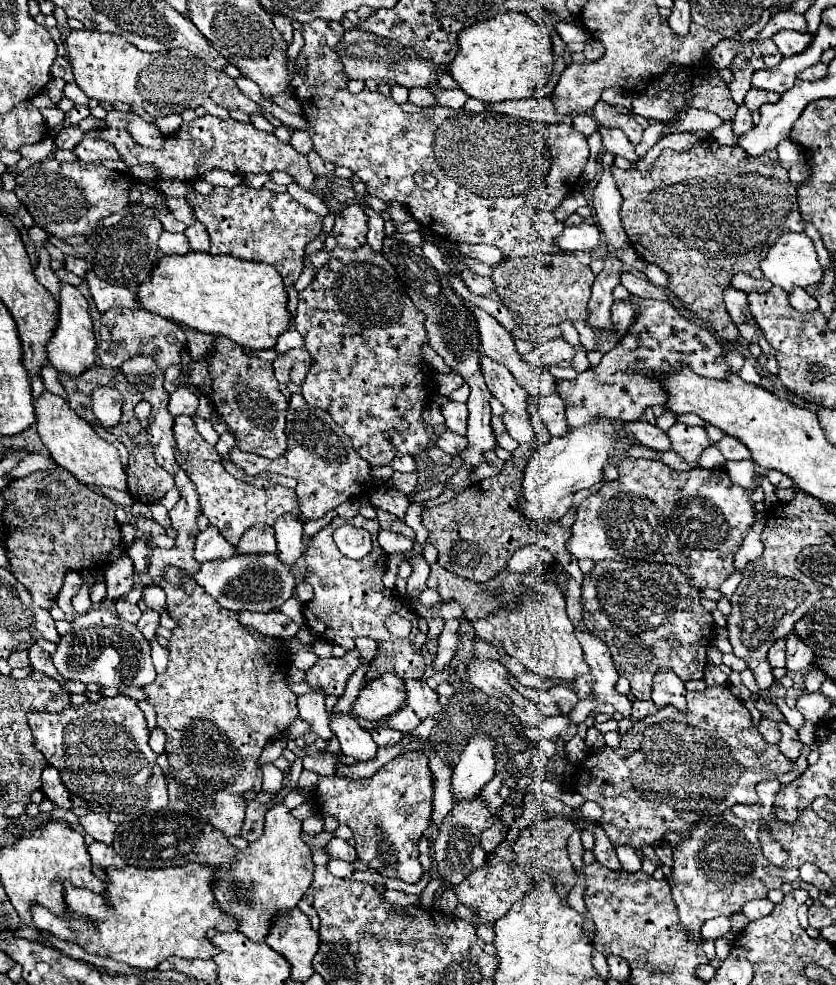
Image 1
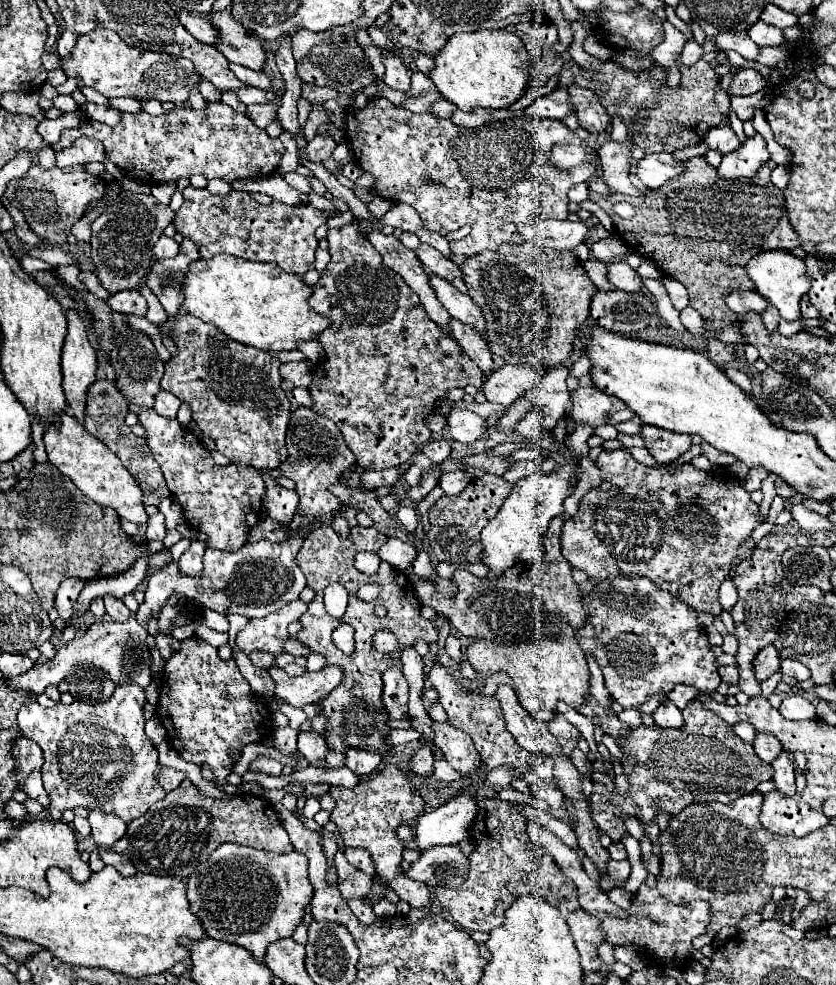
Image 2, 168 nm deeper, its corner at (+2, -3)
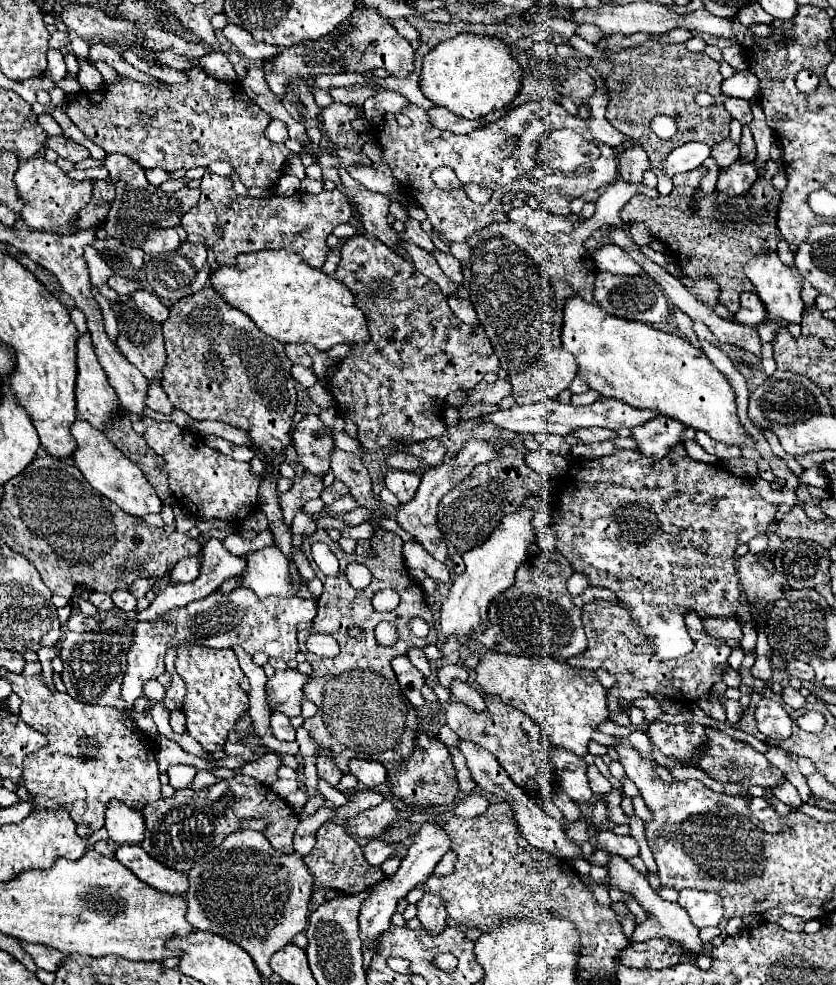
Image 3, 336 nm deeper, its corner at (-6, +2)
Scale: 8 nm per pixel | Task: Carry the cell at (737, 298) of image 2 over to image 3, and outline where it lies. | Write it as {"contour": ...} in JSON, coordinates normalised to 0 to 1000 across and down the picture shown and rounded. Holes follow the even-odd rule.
{"contour":[[[886,297],[886,314],[879,324],[889,330],[906,330],[915,324],[915,310],[910,310],[906,297]]]}

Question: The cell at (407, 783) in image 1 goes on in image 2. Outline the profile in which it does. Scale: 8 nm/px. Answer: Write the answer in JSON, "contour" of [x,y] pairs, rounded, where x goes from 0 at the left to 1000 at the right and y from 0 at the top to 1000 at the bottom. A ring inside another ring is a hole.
{"contour":[[[463,776],[463,780],[453,786],[446,786],[441,792],[432,792],[425,800],[401,798],[394,802],[401,810],[403,818],[396,824],[396,832],[406,841],[406,849],[415,861],[437,861],[444,865],[451,887],[465,891],[472,908],[487,916],[492,922],[513,922],[516,906],[506,895],[494,895],[489,891],[480,891],[480,865],[482,855],[475,851],[475,841],[480,837],[496,837],[496,830],[506,826],[506,812],[489,800],[487,788],[472,778]]]}

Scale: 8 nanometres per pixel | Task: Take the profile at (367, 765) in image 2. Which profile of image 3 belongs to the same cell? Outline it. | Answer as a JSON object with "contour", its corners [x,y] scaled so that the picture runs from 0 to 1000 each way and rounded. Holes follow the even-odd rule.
{"contour":[[[422,771],[422,773],[417,773],[417,781],[441,801],[449,801],[449,799],[453,799],[456,795],[463,793],[461,779],[458,779],[458,775],[451,775],[451,773]]]}

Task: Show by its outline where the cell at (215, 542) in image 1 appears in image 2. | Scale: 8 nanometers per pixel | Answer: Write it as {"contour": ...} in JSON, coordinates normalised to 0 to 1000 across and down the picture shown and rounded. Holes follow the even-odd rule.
{"contour":[[[231,548],[226,558],[219,560],[219,564],[214,566],[212,575],[214,575],[214,581],[221,583],[221,585],[236,585],[240,579],[243,579],[243,562],[245,562],[245,550],[240,548]]]}

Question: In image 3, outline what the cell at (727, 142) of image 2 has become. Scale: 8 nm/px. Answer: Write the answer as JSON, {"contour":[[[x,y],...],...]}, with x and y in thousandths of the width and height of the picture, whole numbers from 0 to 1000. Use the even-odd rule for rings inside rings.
{"contour":[[[870,139],[867,143],[862,143],[862,147],[853,149],[850,159],[858,163],[860,172],[867,172],[867,170],[872,170],[884,159],[884,147],[877,145],[874,139]]]}

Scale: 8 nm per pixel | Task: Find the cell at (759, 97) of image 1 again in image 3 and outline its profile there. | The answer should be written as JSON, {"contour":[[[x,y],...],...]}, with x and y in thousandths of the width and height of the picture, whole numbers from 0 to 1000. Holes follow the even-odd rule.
{"contour":[[[872,98],[870,105],[867,105],[870,113],[874,115],[877,121],[886,123],[889,127],[898,125],[901,117],[898,117],[898,103],[891,103],[891,101],[879,101],[879,98]]]}

